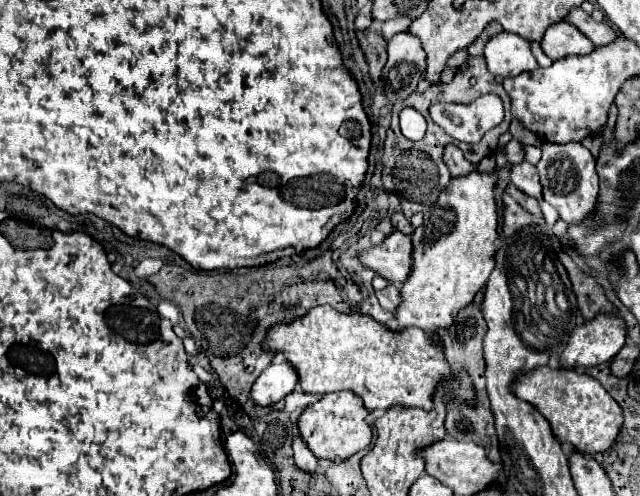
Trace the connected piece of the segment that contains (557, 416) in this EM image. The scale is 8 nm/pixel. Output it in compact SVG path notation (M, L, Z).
M539 367L525 375L517 375L513 393L519 399L529 401L539 413L545 415L555 437L561 443L571 443L583 455L607 451L623 425L623 413L619 403L601 387L597 379L589 375L565 369Z

